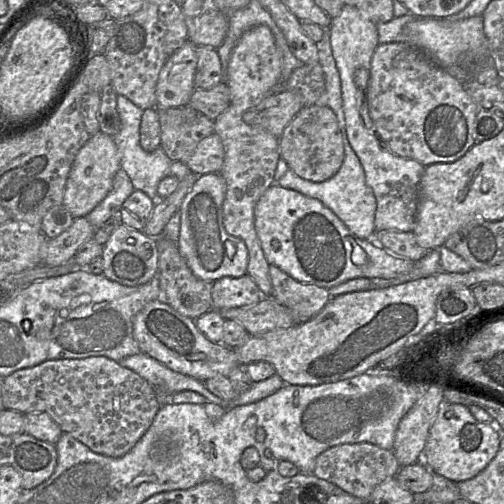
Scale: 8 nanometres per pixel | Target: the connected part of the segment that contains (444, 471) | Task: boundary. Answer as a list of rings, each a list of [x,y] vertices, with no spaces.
[[[443,399],[431,425],[422,458],[417,463],[453,482],[470,480],[496,456],[501,435],[494,423],[478,421],[467,406]]]

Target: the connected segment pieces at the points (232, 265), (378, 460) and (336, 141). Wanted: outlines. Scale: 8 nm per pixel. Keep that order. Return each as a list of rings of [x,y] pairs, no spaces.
[[[220,173],[197,175],[179,209],[179,251],[196,277],[211,282],[225,276],[241,277],[247,274],[246,244],[242,239],[230,235],[223,225],[225,193],[226,183]]]
[[[368,442],[340,444],[322,452],[317,458],[313,474],[348,494],[369,501],[372,491],[383,481],[396,476],[400,464],[393,452]]]
[[[325,105],[304,106],[279,138],[280,156],[299,177],[323,182],[333,177],[344,160],[344,147],[335,113]]]

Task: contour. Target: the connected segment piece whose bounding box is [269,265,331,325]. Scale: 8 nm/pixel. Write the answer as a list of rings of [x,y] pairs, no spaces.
[[[275,265],[269,266],[271,298],[290,311],[294,325],[315,316],[331,298],[328,289],[300,282]]]

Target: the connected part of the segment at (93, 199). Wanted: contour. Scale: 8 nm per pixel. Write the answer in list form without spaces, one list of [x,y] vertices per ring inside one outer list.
[[[98,132],[79,150],[72,163],[63,195],[63,205],[74,218],[87,216],[110,192],[116,172],[121,168],[113,137]]]

